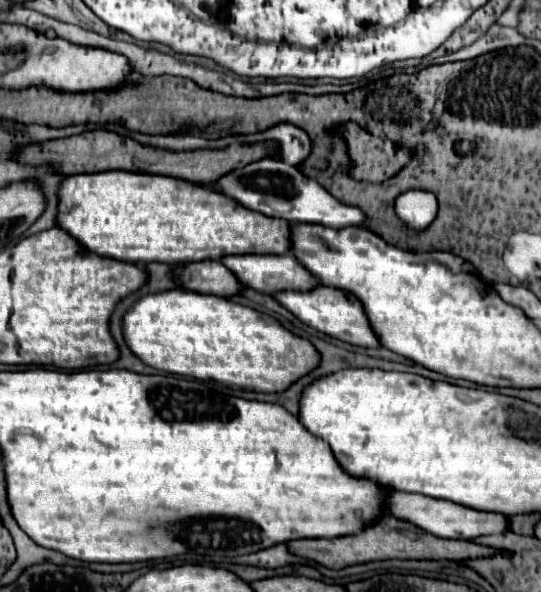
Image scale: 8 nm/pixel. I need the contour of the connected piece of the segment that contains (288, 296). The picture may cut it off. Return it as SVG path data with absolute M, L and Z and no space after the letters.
M318 286L314 290L308 292L278 292L274 294L274 298L288 308L294 316L298 316L302 322L306 322L308 326L338 338L342 342L354 344L354 346L362 346L362 348L380 348L380 340L378 336L374 336L374 330L370 328L370 322L366 320L366 312L362 308L362 302L356 296L350 296L346 290L338 290L338 288L330 288L330 286Z

